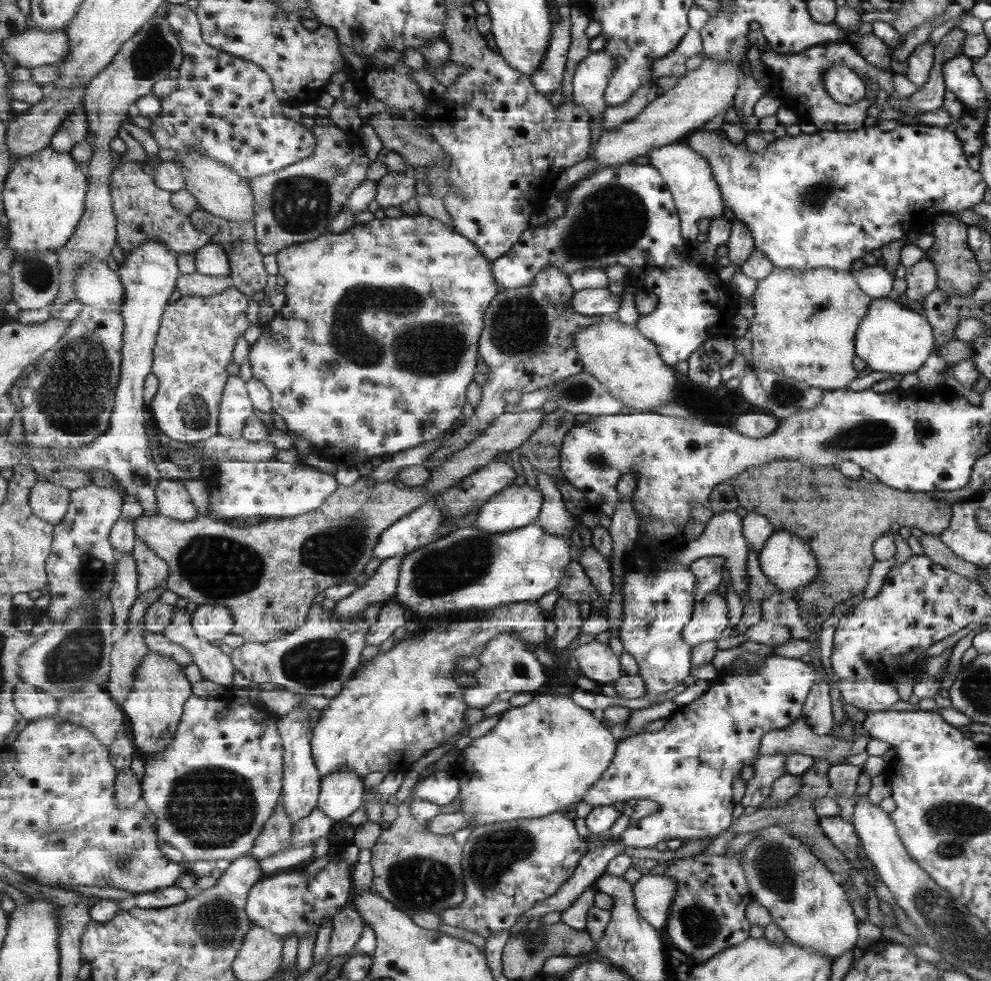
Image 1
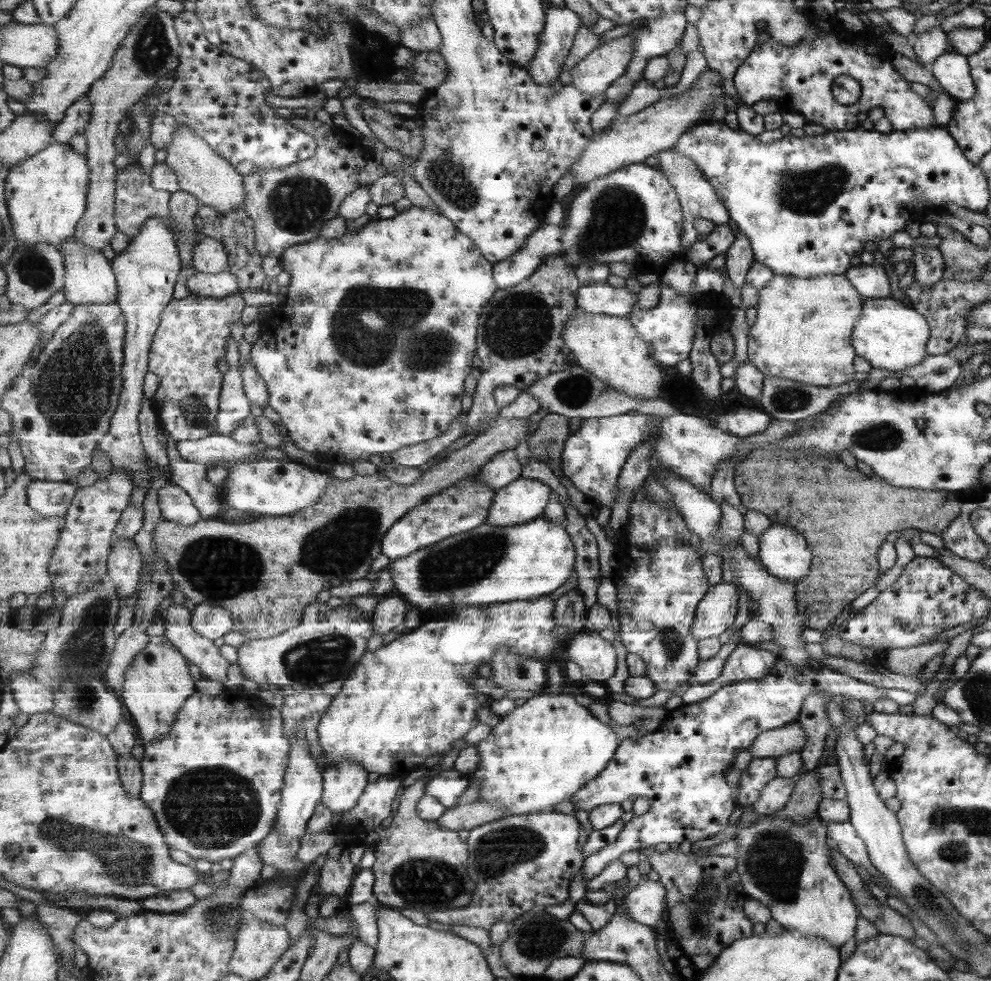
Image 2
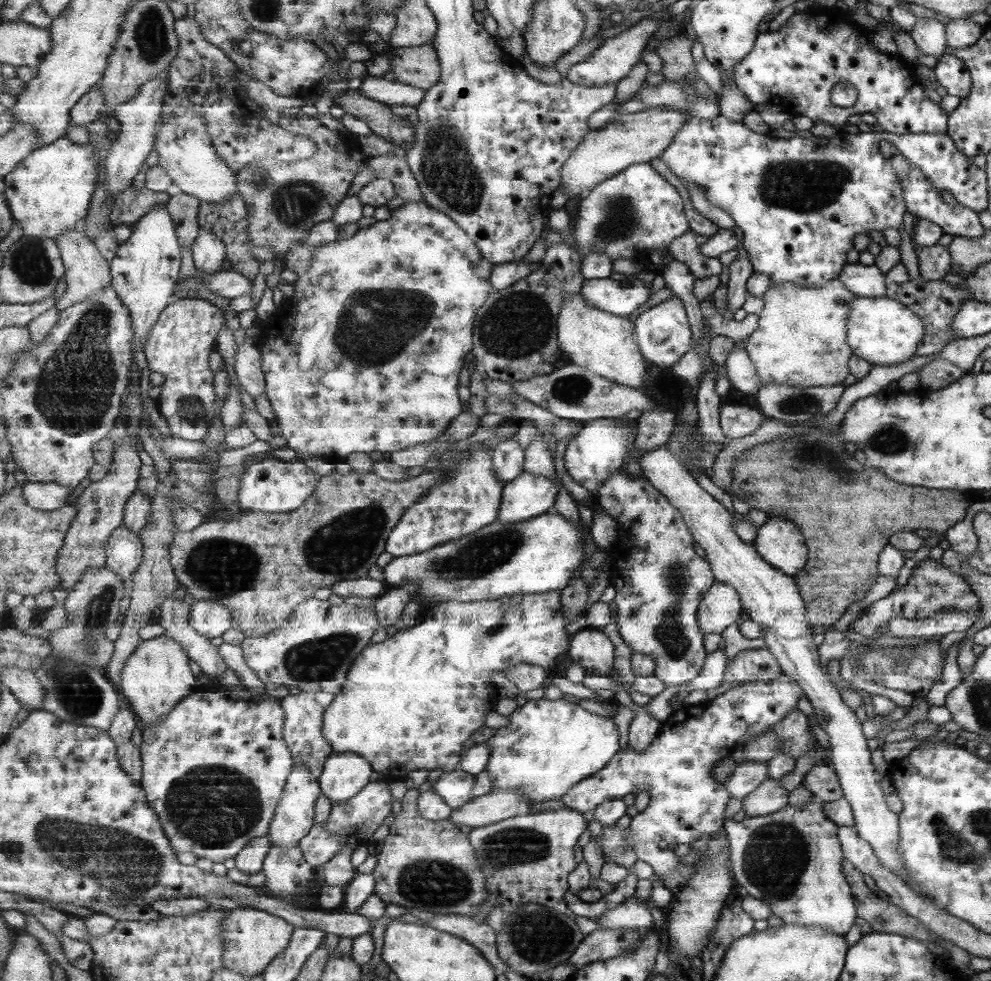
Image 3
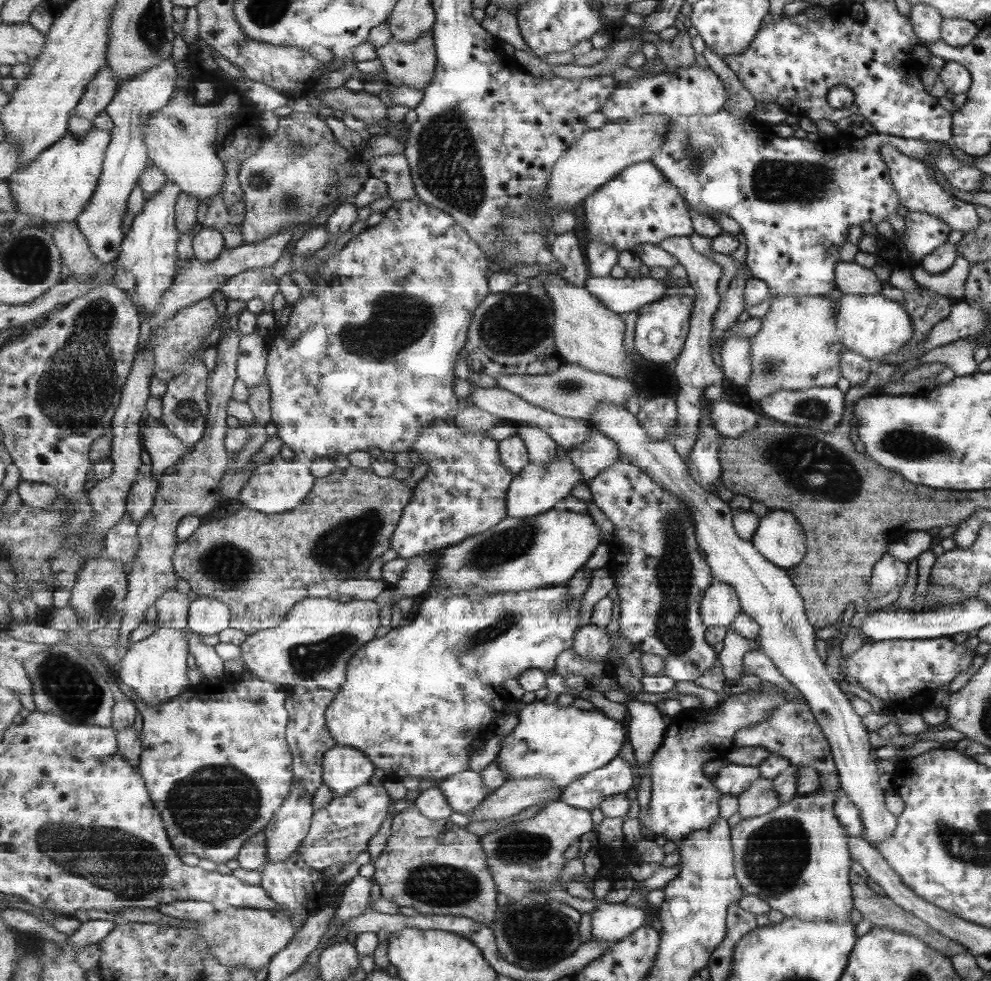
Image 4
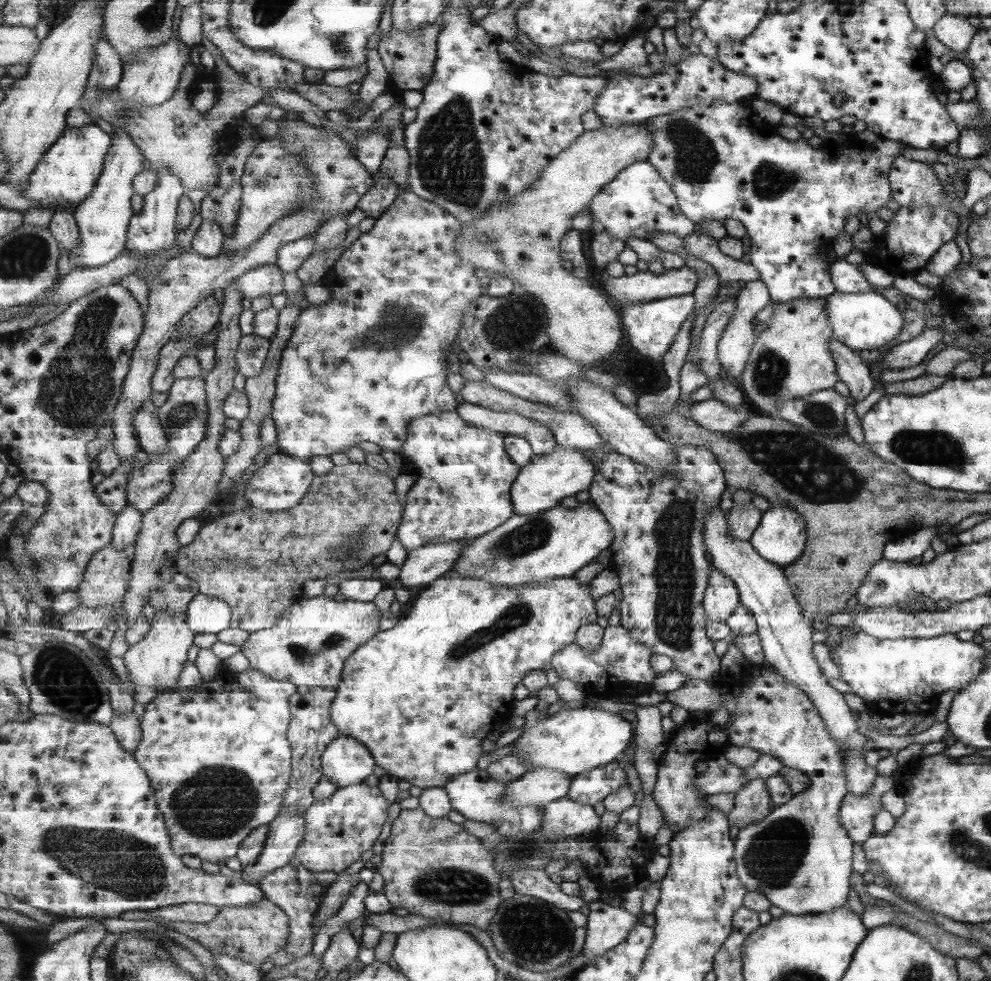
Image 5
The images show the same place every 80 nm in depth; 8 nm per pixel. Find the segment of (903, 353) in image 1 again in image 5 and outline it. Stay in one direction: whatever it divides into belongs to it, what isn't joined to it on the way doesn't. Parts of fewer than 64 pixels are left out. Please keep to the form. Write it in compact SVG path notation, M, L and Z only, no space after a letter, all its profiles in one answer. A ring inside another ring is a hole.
M867 291L857 293L833 292L825 298L826 316L829 318L834 336L832 339L843 344L847 349L859 352L877 350L886 347L902 333L902 314L897 306L887 301L881 292Z

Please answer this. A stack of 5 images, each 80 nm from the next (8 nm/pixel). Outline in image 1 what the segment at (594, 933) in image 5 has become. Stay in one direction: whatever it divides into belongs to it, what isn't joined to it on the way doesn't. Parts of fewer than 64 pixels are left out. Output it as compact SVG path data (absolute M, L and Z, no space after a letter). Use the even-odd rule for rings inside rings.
M667 873L642 875L634 884L635 903L638 904L639 912L650 922L656 929L664 930L670 919L672 904L677 899L677 881Z

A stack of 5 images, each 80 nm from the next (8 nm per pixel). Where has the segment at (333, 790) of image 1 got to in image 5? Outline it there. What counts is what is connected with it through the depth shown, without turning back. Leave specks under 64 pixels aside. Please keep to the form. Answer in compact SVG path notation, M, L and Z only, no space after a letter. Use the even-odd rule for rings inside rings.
M345 735L329 745L322 764L325 777L339 785L339 789L364 783L378 765L365 744Z

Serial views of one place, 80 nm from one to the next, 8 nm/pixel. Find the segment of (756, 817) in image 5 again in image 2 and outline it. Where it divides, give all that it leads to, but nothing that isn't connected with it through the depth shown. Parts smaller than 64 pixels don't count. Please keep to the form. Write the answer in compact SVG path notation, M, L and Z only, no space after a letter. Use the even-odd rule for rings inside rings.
M775 778L765 785L759 793L759 801L753 804L753 812L759 816L771 816L775 811L783 808L789 797L795 781L787 778Z

